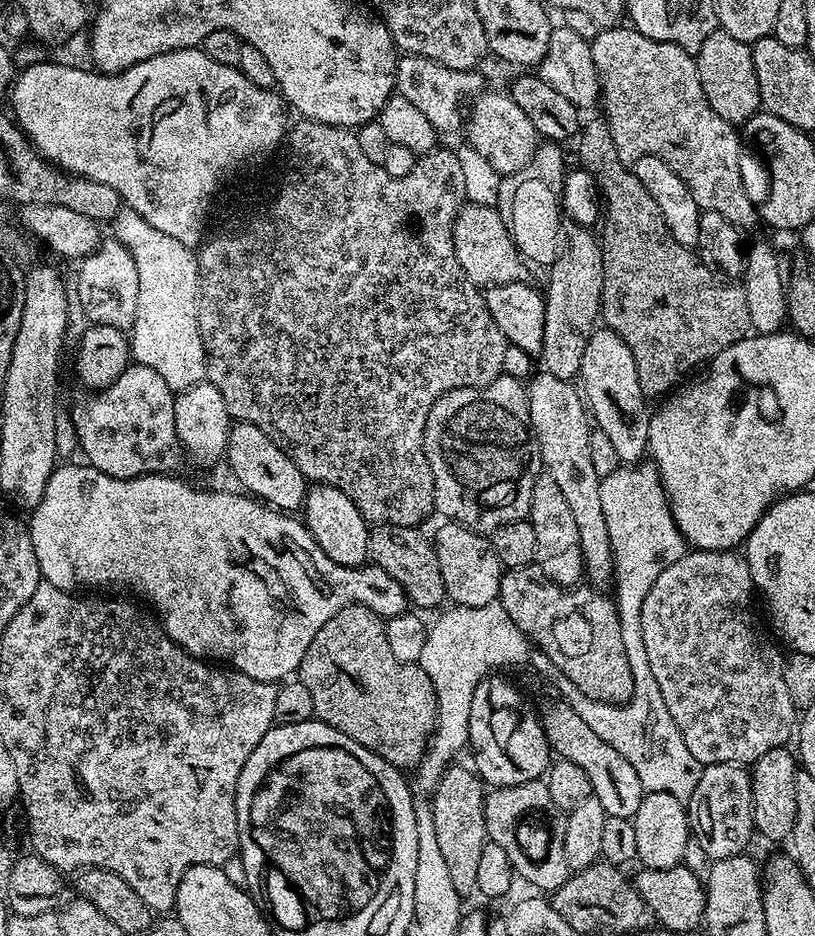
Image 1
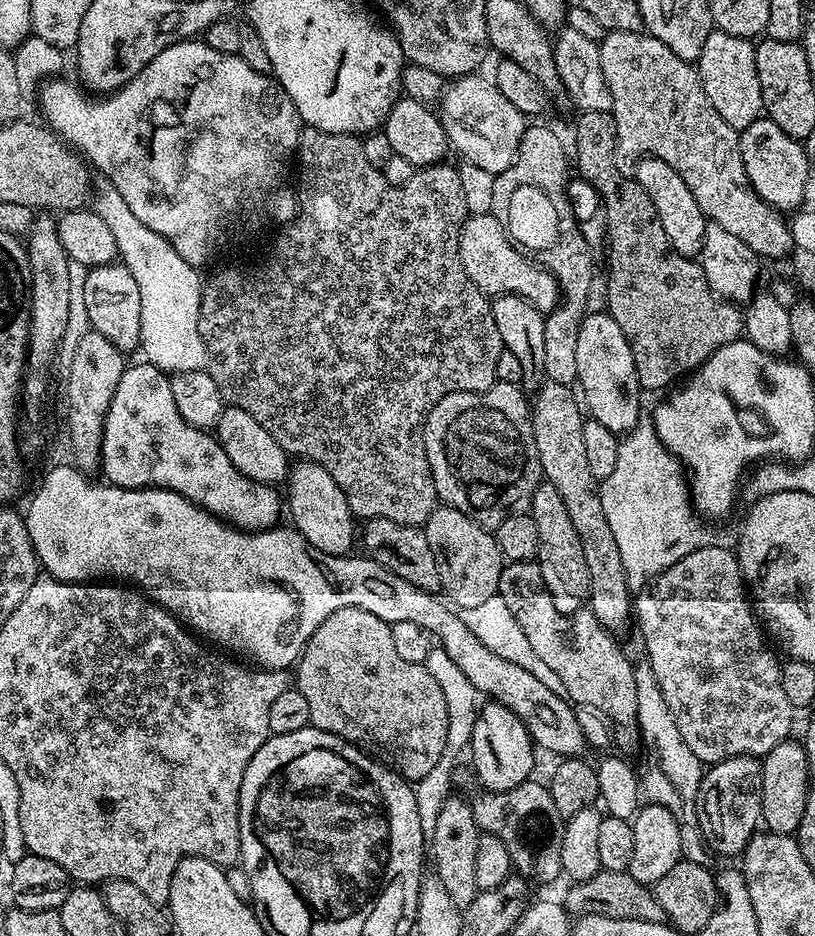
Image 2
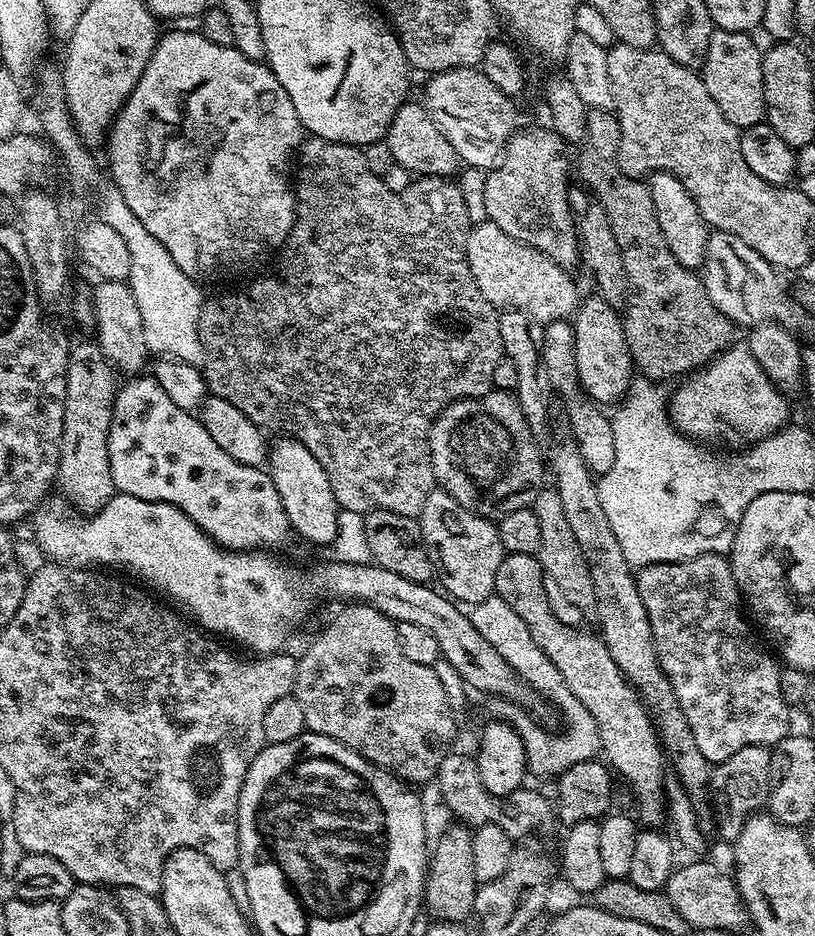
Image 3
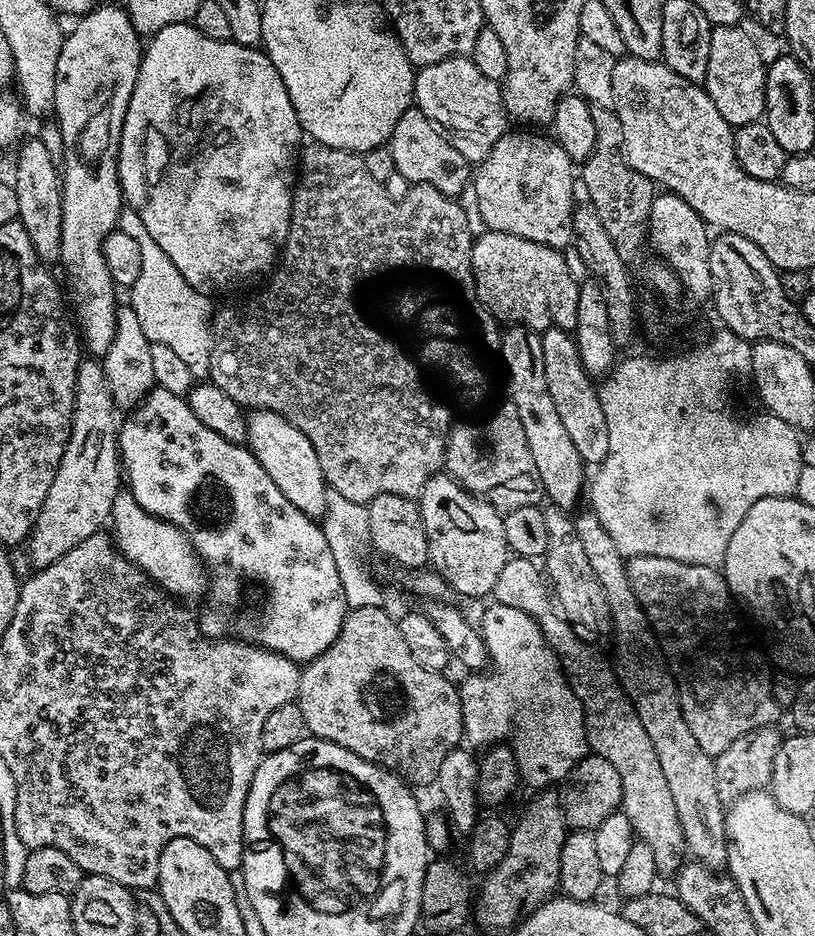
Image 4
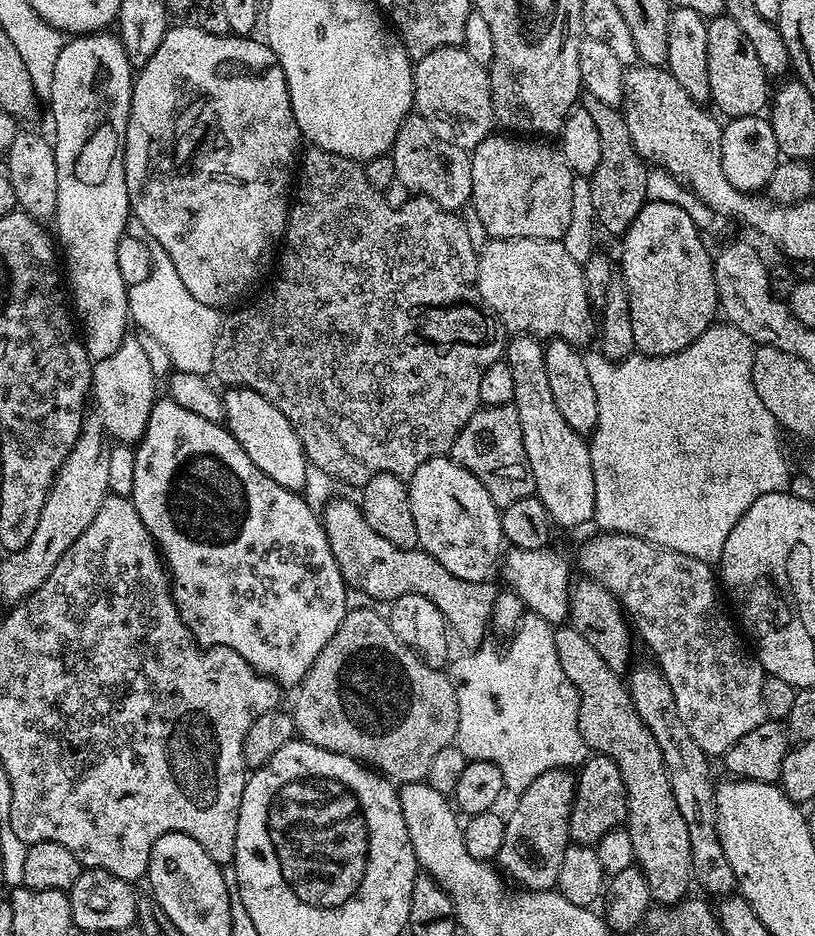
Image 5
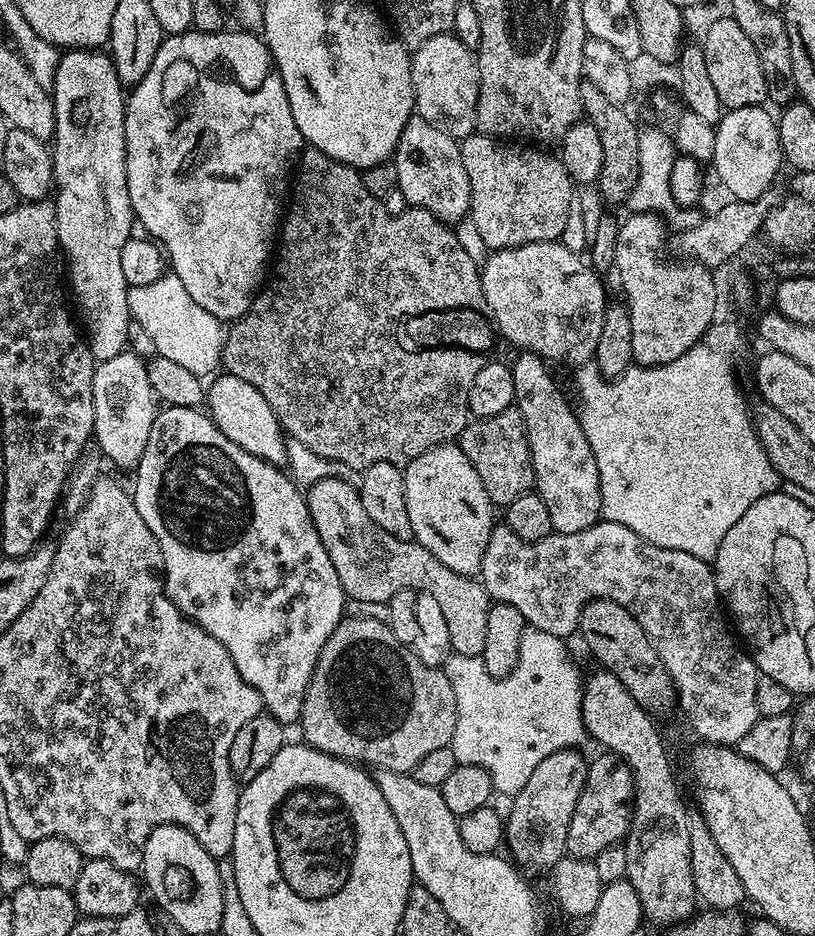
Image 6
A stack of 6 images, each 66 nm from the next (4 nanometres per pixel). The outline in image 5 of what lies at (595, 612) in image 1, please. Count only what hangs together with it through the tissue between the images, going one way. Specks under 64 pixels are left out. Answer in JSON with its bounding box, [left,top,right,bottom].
[555,626,694,904]

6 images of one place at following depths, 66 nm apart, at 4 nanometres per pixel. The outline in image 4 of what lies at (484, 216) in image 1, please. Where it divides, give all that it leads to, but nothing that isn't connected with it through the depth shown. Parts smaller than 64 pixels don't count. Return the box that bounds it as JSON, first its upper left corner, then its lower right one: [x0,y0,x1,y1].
[472,230,578,329]

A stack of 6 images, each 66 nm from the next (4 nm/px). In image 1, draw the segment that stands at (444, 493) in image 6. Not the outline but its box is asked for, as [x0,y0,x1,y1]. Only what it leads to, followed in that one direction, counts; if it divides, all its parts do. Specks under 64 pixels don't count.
[434,522,502,608]

